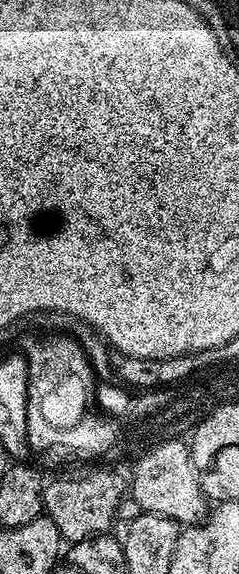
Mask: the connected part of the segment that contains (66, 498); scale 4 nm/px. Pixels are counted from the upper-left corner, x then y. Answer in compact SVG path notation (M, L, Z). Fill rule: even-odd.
M95 469L84 477L63 477L60 481L48 480L43 486L43 507L45 515L57 523L57 531L63 536L64 542L74 543L81 539L96 537L98 533L106 533L112 527L111 520L123 501L123 477L111 469Z

